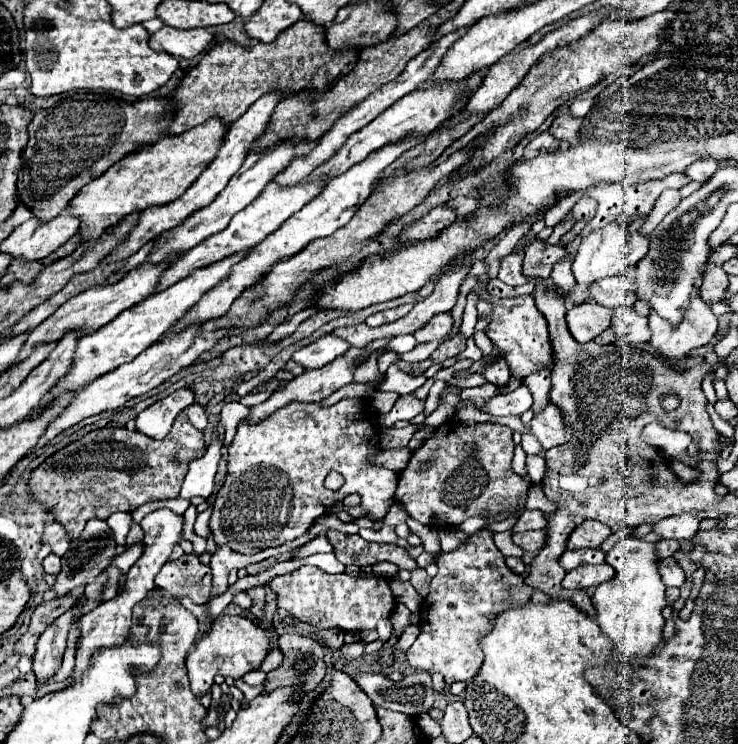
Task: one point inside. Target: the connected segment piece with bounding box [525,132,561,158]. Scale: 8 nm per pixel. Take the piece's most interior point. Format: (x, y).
(545, 142)

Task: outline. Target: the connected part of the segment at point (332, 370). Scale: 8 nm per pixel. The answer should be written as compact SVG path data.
M351 348L345 356L339 356L337 360L333 360L333 364L327 364L325 368L319 368L319 370L307 370L305 374L293 378L293 380L287 382L283 388L275 390L265 402L261 402L259 406L253 406L251 412L249 412L249 416L247 416L245 420L247 420L249 424L259 424L261 420L265 420L265 416L271 416L275 410L283 408L285 404L291 404L291 402L321 402L321 400L325 400L325 398L331 396L335 390L339 390L341 386L345 386L345 384L349 384L349 382L353 380L353 372L355 372L355 368L357 368L357 366L355 366L355 358L359 358L363 352L365 352L365 348L363 348L363 350Z

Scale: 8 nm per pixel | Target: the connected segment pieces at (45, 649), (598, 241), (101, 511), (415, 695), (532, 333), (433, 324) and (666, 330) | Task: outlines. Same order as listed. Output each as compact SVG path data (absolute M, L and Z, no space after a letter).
M81 598L81 604L77 604L77 608L71 608L69 612L65 612L65 616L59 616L53 628L47 628L41 634L41 640L37 642L37 654L33 656L33 674L37 678L37 684L45 684L61 668L61 658L65 652L71 620L81 610L83 604L85 598Z
M637 220L627 228L617 226L615 222L607 224L601 230L591 232L587 238L581 240L579 250L577 250L577 258L573 262L573 274L575 274L575 286L569 292L563 292L559 288L553 288L555 292L559 292L563 298L569 298L571 304L583 304L591 298L591 284L605 278L605 276L619 276L625 274L627 268L633 268L649 250L649 236L641 236L637 230L645 220Z
M181 412L181 416L177 416L171 432L165 436L165 440L159 440L159 442L149 440L149 438L141 436L141 432L127 430L127 428L101 428L101 430L89 432L81 440L65 446L57 454L49 456L47 462L43 462L37 470L33 470L29 486L31 486L31 494L55 514L57 522L61 522L67 528L69 536L77 538L83 532L85 522L89 518L97 516L97 518L105 520L115 512L133 512L135 508L139 508L151 500L177 498L183 478L187 474L189 462L201 458L205 454L205 450L207 450L207 446L203 440L203 432L197 430L189 422L185 412Z
M361 672L355 682L361 690L365 690L375 708L383 706L407 716L419 716L429 712L435 702L435 690L429 672L405 676L401 682L391 682L383 674Z
M517 296L517 298L493 298L493 302L479 300L477 302L479 316L489 316L491 322L487 326L487 336L495 346L505 350L505 360L511 368L511 374L523 382L529 374L551 368L553 366L553 348L547 332L547 322L535 306L533 296Z
M447 312L447 314L435 316L427 326L417 330L413 336L419 344L423 344L423 342L433 342L433 340L443 340L451 334L451 330L453 330L453 316Z
M697 292L693 294L693 304L689 306L689 310L685 310L685 320L677 326L677 328L669 328L669 322L661 320L655 312L651 312L649 316L649 328L653 332L649 344L653 346L653 350L657 354L661 354L665 358L665 364L667 366L673 366L677 360L683 360L687 358L695 348L701 348L701 346L707 346L711 342L711 338L715 336L717 332L717 318L713 316L711 308L697 296Z

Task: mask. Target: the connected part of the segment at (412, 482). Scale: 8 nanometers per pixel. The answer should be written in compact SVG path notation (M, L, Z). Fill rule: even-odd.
M461 422L441 424L399 474L399 486L394 497L412 518L429 528L455 528L471 516L495 518L501 512L515 516L525 508L531 478L513 472L513 446L513 430L507 426L491 422L473 426ZM425 462L431 462L431 466L425 472L419 472L419 466ZM435 512L445 516L431 518Z

